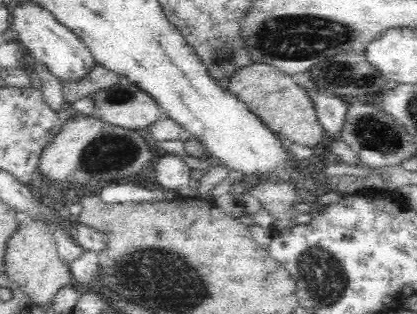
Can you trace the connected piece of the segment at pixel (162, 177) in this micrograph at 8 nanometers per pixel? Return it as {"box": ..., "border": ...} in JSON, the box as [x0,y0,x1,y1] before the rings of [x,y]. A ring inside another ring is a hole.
{"box":[155,154,191,191],"border":[[[159,154],[155,166],[156,183],[161,188],[174,191],[189,184],[191,181],[191,169],[183,158],[172,154]]]}

